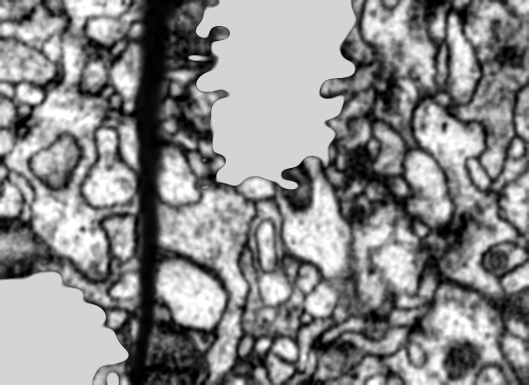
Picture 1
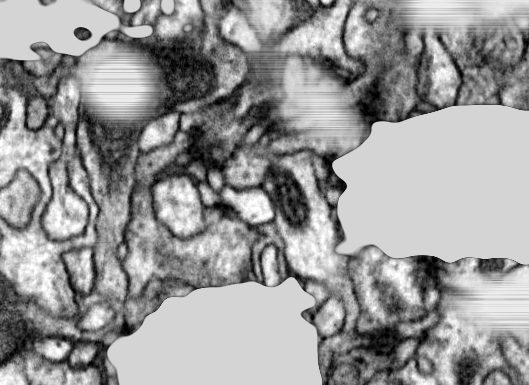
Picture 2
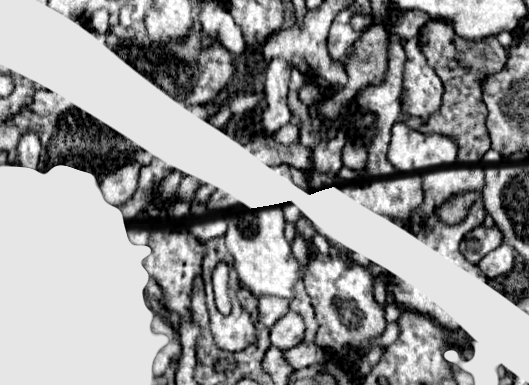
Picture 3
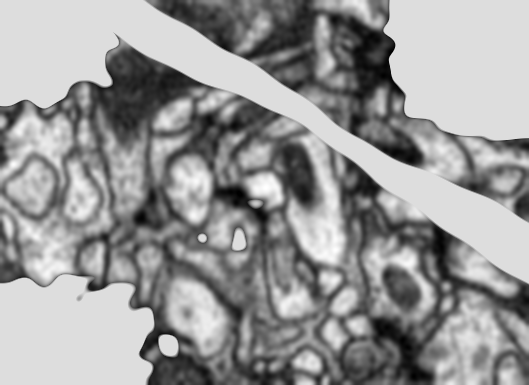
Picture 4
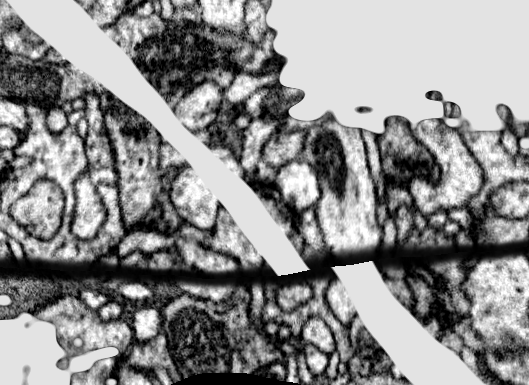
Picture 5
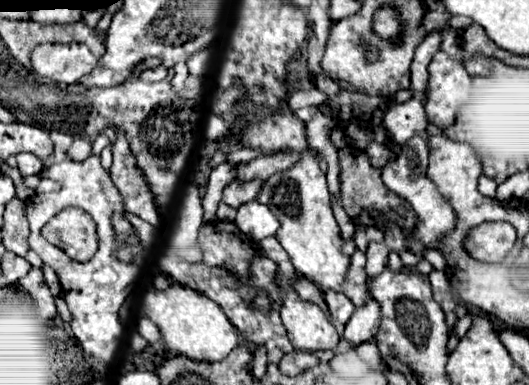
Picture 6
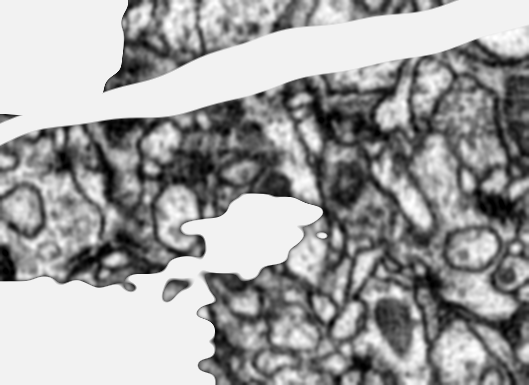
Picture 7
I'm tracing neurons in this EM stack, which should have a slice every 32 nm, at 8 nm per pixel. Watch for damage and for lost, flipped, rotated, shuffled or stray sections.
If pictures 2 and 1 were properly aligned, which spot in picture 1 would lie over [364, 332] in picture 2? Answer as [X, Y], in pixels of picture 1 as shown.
[356, 316]

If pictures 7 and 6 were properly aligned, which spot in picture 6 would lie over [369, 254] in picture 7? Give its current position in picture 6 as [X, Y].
[379, 247]

